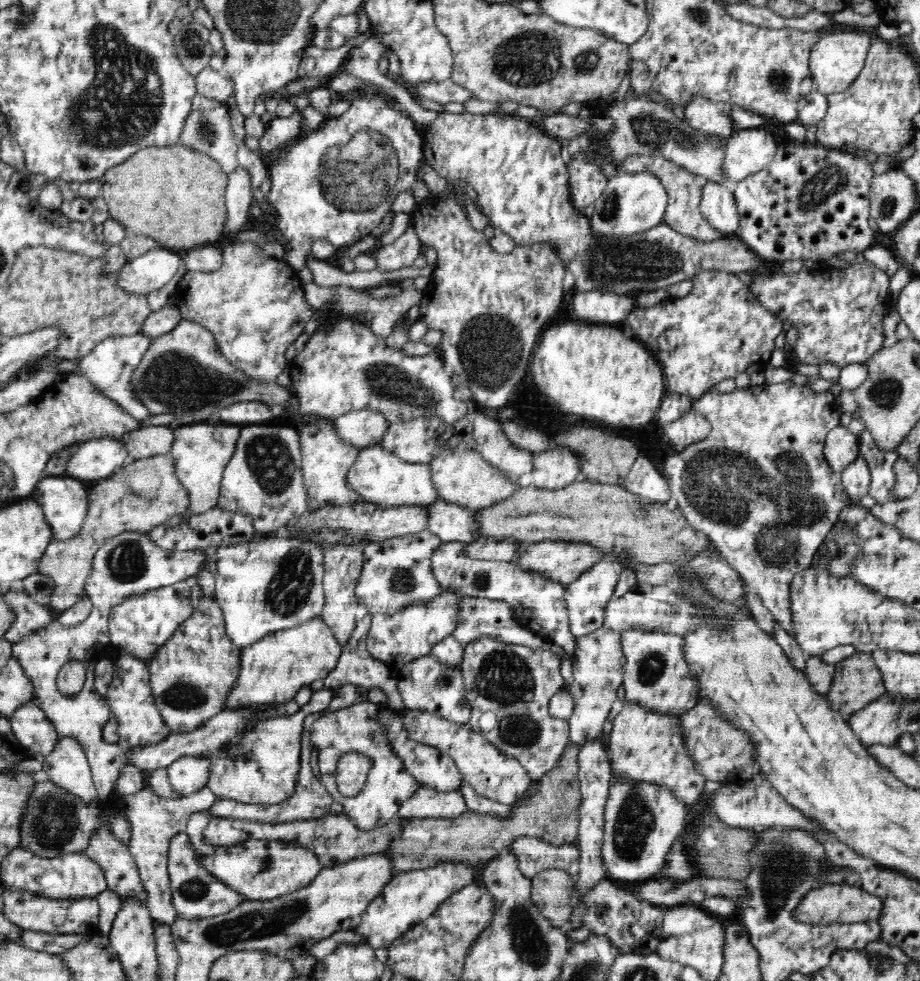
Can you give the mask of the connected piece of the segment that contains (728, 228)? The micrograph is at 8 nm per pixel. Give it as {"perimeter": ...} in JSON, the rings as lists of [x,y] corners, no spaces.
{"perimeter":[[[708,181],[702,190],[699,209],[714,231],[723,236],[735,236],[739,230],[740,217],[730,185]]]}

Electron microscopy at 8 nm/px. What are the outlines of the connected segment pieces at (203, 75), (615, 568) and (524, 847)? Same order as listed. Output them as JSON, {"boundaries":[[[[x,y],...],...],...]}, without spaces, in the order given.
{"boundaries":[[[[208,66],[195,76],[198,95],[210,100],[226,104],[231,94],[235,92],[234,82],[226,73]]],[[[602,561],[586,570],[582,576],[565,585],[567,613],[571,633],[575,636],[586,635],[602,627],[604,609],[613,597],[623,567],[617,561]]],[[[519,836],[512,841],[510,852],[518,859],[518,869],[528,878],[542,870],[559,868],[576,880],[580,870],[580,851],[576,843],[553,845],[540,837]]]]}

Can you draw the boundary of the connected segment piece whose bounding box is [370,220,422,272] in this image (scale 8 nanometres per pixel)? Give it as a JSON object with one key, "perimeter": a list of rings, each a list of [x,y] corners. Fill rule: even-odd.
{"perimeter":[[[409,220],[410,227],[403,236],[400,236],[388,246],[377,246],[370,254],[376,263],[378,270],[382,272],[398,270],[412,266],[414,260],[422,254],[422,243],[414,231],[413,223]]]}

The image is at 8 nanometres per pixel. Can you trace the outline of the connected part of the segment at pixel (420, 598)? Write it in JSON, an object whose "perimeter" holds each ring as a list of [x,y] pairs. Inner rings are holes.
{"perimeter":[[[428,529],[382,542],[366,543],[363,547],[363,570],[355,586],[359,602],[366,604],[371,616],[376,613],[391,615],[410,603],[427,603],[438,596],[444,588],[434,577],[431,559],[442,543],[438,535]]]}

